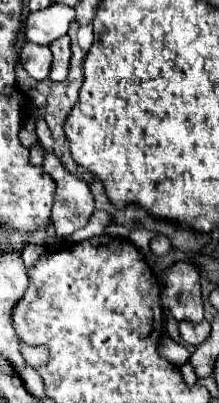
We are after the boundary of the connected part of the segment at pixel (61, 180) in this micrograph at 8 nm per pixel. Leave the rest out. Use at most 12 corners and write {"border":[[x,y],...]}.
{"border":[[51,153],[43,169],[57,183],[51,215],[59,239],[95,211],[91,189]]}

